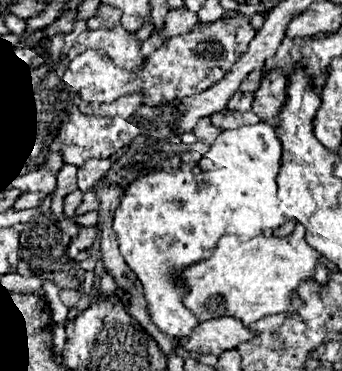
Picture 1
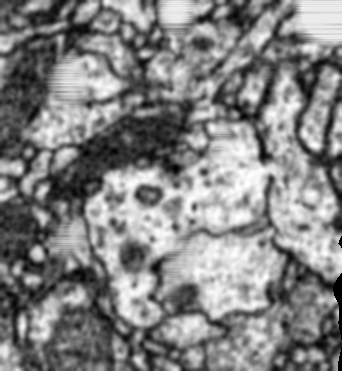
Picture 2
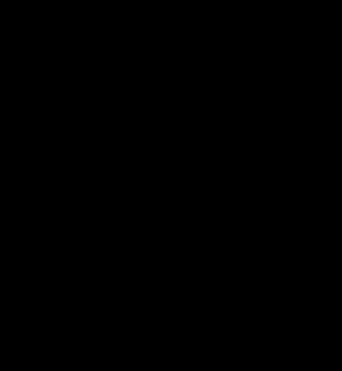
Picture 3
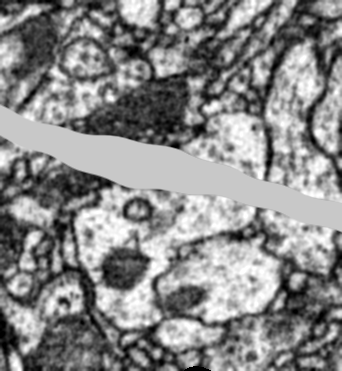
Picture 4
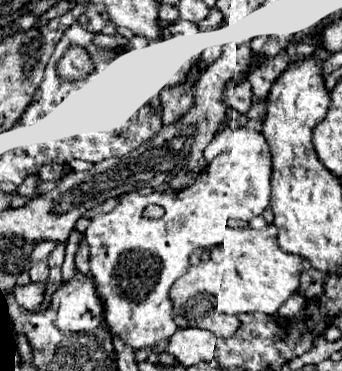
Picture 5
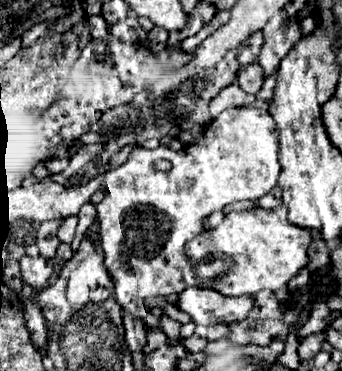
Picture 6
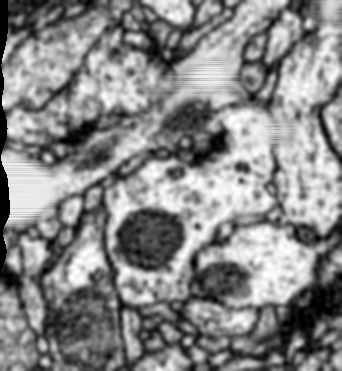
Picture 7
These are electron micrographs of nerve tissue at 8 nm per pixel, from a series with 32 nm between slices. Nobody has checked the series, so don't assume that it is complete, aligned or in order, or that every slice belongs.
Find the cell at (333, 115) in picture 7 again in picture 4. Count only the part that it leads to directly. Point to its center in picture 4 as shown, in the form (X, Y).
(327, 119)

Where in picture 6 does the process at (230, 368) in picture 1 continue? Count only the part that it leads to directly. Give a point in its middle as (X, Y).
(211, 333)

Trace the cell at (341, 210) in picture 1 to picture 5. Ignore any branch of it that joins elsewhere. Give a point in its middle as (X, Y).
(309, 205)

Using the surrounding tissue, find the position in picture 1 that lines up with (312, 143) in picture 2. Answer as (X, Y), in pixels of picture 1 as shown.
(330, 142)

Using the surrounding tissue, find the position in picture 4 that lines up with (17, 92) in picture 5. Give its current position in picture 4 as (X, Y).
(26, 76)

